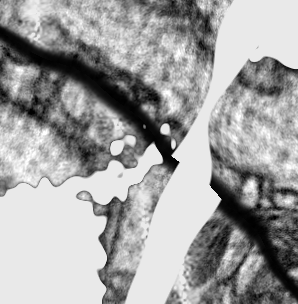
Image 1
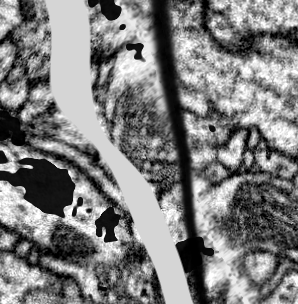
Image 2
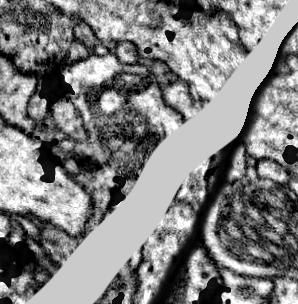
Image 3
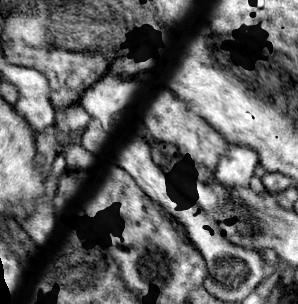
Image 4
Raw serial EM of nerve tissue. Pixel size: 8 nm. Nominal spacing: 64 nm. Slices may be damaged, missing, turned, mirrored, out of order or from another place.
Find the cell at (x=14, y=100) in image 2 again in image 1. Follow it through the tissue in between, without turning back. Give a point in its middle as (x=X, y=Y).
(x=16, y=78)

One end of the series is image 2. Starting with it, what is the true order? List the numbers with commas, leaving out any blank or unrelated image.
2, 1, 3, 4

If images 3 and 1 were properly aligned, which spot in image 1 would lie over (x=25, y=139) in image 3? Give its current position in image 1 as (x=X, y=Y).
(x=34, y=125)

